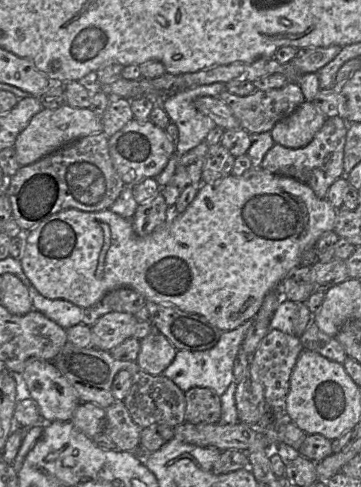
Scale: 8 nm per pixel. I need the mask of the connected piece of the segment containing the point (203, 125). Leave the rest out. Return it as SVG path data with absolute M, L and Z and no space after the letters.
M216 82L189 88L169 94L160 104L178 129L175 154L183 155L201 143L216 124L195 107L195 100L201 96L218 96L225 90L226 83Z

